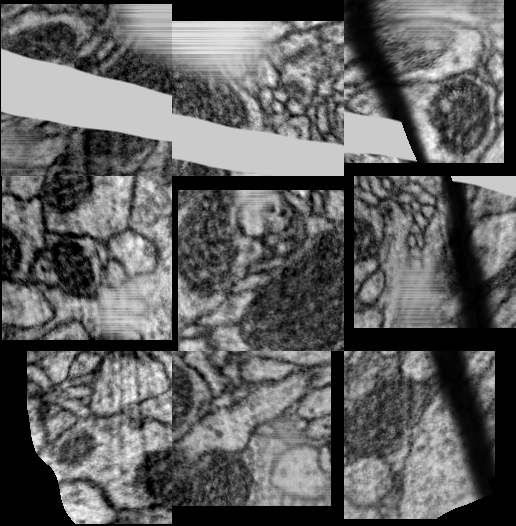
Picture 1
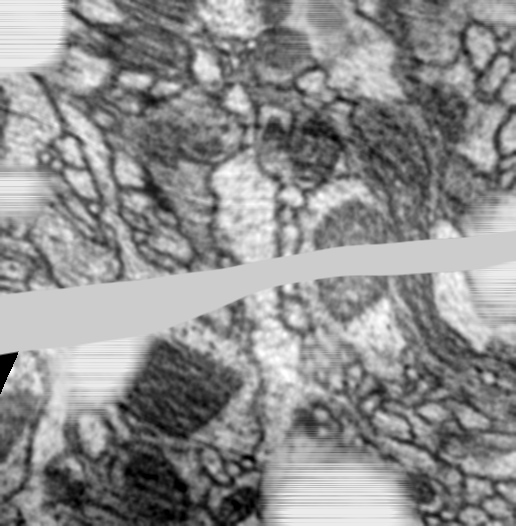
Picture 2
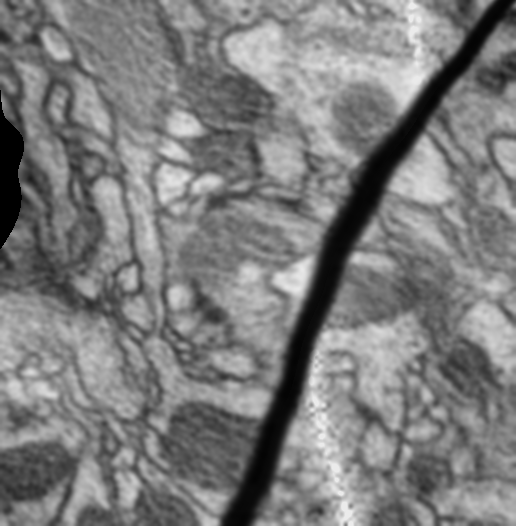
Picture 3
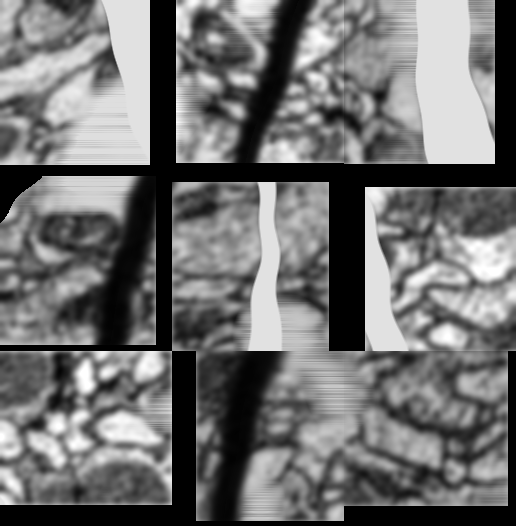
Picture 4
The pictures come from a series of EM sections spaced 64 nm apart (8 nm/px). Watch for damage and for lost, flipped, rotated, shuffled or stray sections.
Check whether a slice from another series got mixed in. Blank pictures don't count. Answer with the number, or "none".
1

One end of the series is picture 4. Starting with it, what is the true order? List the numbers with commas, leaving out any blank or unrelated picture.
4, 3, 2

